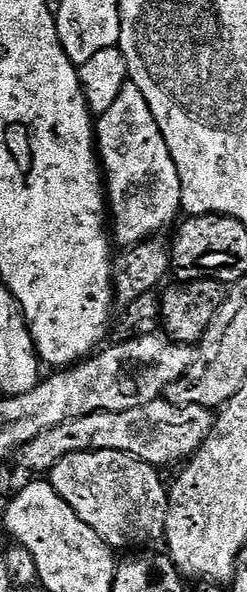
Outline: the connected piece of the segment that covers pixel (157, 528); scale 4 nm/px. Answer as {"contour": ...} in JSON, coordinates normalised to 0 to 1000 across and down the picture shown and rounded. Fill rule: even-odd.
{"contour":[[[364,760],[360,764],[312,764],[308,767],[283,767],[247,775],[227,787],[198,796],[198,813],[206,821],[227,831],[235,831],[263,851],[279,851],[279,858],[296,858],[296,865],[312,865],[312,872],[328,872],[328,878],[344,878],[344,885],[360,885],[360,892],[377,892],[377,899],[393,899],[393,905],[409,905],[429,912],[433,921],[462,926],[470,931],[514,929],[526,922],[579,922],[563,926],[595,926],[607,916],[664,914],[676,900],[676,843],[684,840],[680,823],[660,821],[660,814],[644,809],[648,796],[603,785],[599,780],[575,780],[563,774],[538,772],[534,767],[510,767],[506,764],[441,764],[437,760]]]}

